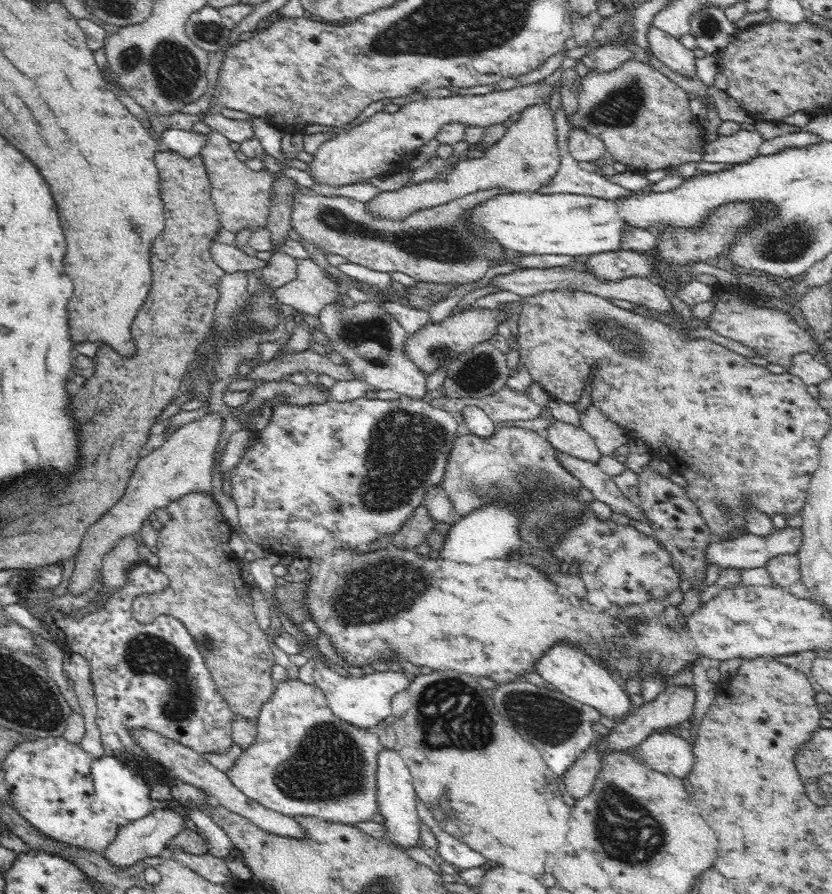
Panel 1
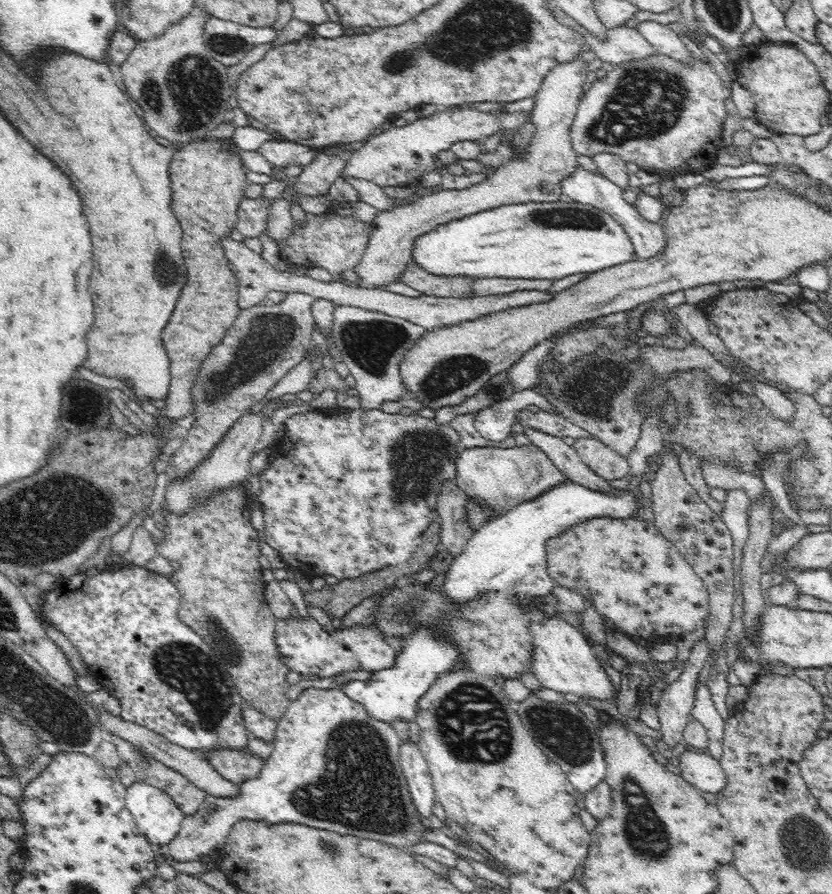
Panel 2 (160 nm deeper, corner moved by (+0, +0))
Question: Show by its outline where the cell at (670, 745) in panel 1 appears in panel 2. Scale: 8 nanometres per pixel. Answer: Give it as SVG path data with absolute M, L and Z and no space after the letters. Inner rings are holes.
M683 751L674 769L681 778L702 792L724 794L728 788L728 777L719 760L708 752Z

